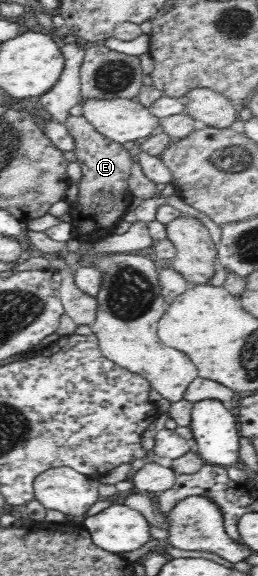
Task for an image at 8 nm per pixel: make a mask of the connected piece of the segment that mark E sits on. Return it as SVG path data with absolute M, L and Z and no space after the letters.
M69 115L64 124L68 128L70 136L74 138L74 153L82 168L82 179L80 179L80 183L77 184L77 200L74 204L70 205L71 223L74 229L73 237L80 240L80 248L83 246L83 243L97 242L101 239L104 239L107 243L108 237L112 235L113 229L117 223L122 221L122 217L125 215L126 211L128 211L133 199L133 195L128 187L128 178L130 177L133 164L132 157L123 144L108 140L107 137L98 133L96 129L94 129L94 126L82 115Z

